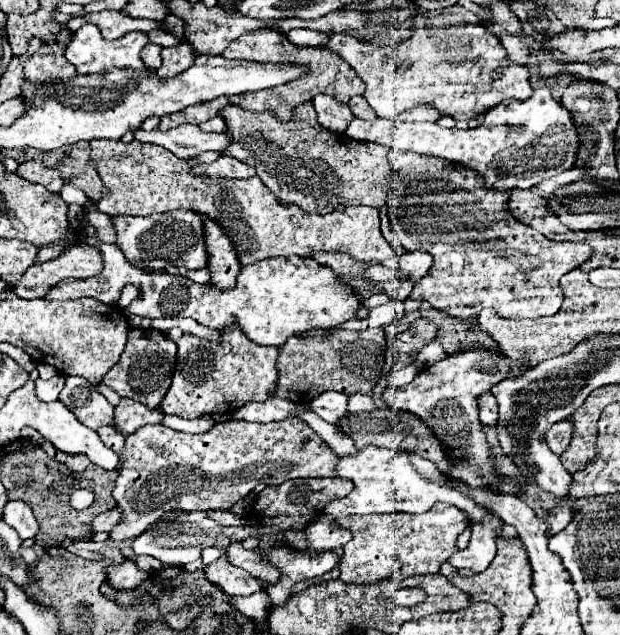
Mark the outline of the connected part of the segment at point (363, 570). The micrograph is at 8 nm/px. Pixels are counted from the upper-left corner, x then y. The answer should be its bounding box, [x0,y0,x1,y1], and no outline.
[335,504,468,584]

